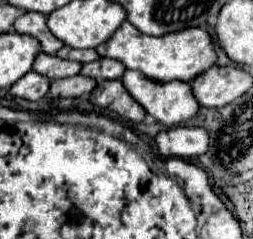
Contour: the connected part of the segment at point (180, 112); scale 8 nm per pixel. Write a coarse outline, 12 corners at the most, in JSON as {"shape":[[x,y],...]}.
{"shape":[[126,71],[122,85],[146,113],[166,127],[200,109],[182,81],[158,83]]}

